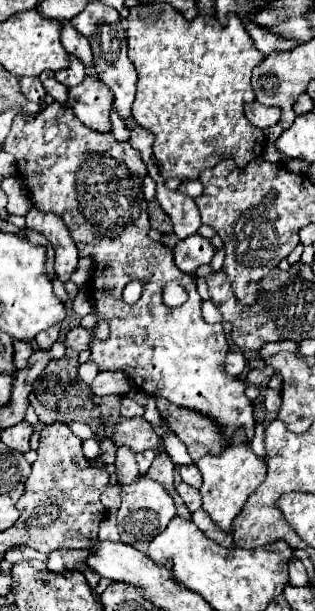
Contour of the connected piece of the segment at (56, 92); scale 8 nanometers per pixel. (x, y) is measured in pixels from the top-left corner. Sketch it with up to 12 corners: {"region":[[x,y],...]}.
{"region":[[42,72],[46,92],[56,102],[66,104],[68,88],[56,82],[54,72]]}

